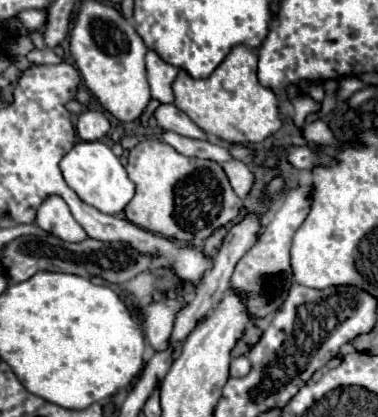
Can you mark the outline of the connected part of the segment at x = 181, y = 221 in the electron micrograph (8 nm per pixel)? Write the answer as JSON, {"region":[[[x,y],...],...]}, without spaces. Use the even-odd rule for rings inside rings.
{"region":[[[144,138],[130,150],[126,164],[128,178],[136,184],[132,202],[124,208],[126,218],[172,240],[206,240],[214,230],[232,222],[242,208],[242,200],[232,190],[220,164],[202,158],[188,158],[172,150],[160,138]]]}

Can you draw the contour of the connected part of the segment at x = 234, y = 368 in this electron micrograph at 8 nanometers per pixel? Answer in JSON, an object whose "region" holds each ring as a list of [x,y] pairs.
{"region":[[[240,356],[240,358],[234,358],[232,364],[230,364],[230,376],[232,378],[242,378],[244,374],[248,374],[250,370],[250,362],[246,356]]]}

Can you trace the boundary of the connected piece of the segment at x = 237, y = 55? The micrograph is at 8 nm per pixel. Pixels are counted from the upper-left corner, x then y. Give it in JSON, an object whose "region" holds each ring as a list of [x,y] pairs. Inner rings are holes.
{"region":[[[244,44],[234,46],[224,62],[208,78],[192,78],[180,70],[172,90],[174,106],[186,112],[204,132],[214,134],[230,144],[256,144],[280,128],[278,98],[256,78],[256,52]]]}

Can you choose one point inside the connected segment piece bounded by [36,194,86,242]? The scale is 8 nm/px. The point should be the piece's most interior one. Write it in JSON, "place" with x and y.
{"place":[54,216]}

